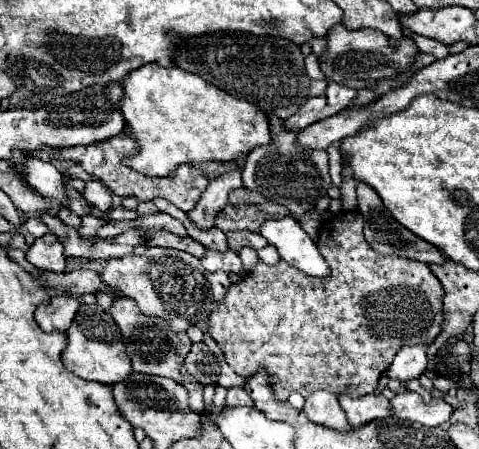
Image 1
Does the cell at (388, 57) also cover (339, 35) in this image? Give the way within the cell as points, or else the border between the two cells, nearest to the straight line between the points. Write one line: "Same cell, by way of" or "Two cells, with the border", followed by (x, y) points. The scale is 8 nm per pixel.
Same cell, by way of (384, 59), (377, 51)

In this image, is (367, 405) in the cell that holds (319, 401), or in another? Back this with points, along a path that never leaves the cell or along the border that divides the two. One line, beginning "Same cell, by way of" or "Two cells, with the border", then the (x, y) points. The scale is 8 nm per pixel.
Two cells, with the border (337, 395), (340, 406), (342, 407), (342, 410), (344, 410), (344, 412), (346, 413), (348, 422), (353, 427)

